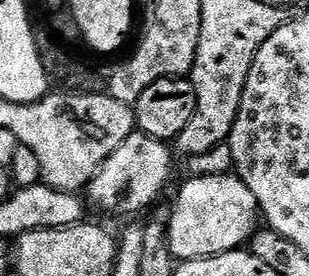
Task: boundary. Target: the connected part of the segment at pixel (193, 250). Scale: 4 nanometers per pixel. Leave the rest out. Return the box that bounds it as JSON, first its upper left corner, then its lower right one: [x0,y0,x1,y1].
[165,174,260,260]

